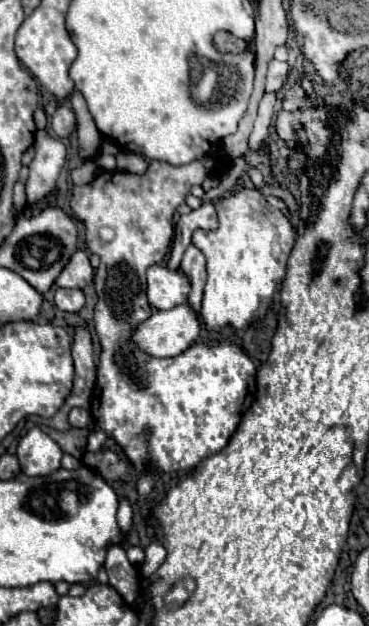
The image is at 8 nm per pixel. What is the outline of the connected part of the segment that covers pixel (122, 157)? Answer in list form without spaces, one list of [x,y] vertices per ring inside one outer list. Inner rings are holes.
[[[120,150],[116,154],[116,162],[118,162],[118,170],[122,172],[136,172],[136,174],[144,174],[146,168],[148,168],[148,162],[146,158],[134,154],[134,152],[126,152],[126,150]]]

